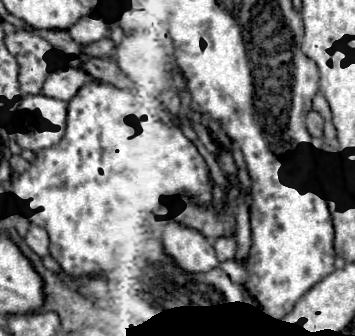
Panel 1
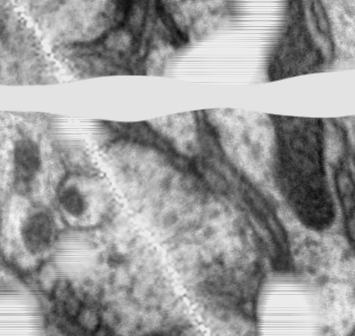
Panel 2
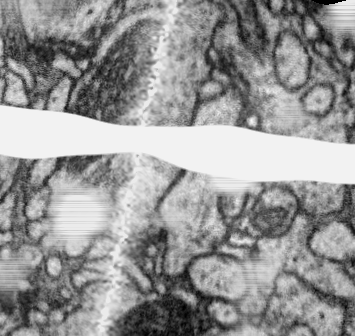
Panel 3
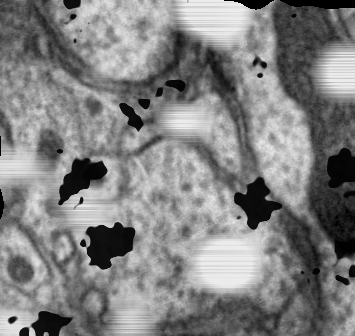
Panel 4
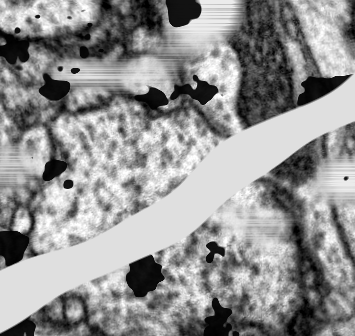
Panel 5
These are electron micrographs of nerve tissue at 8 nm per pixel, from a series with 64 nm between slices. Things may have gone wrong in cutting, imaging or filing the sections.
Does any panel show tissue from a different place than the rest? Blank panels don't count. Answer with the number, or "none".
3

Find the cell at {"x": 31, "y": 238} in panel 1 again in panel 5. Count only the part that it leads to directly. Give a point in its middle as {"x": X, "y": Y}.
{"x": 75, "y": 311}

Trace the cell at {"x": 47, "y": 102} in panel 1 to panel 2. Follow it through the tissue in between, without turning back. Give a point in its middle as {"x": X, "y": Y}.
{"x": 83, "y": 203}

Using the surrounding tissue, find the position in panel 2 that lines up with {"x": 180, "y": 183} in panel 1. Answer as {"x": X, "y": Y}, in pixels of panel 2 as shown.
{"x": 216, "y": 251}

